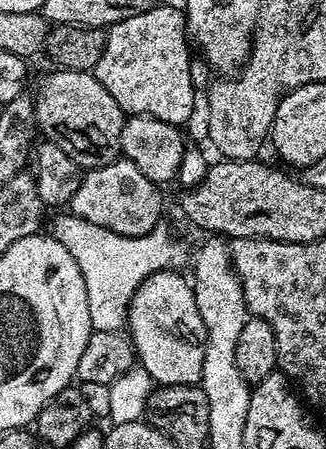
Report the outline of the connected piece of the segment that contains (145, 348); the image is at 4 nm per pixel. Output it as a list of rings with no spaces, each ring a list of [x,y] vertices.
[[[156,269],[150,277],[141,281],[128,302],[126,312],[126,331],[132,340],[135,358],[144,366],[144,371],[153,379],[153,384],[169,387],[170,385],[196,385],[200,382],[202,361],[204,360],[204,317],[198,313],[196,292],[193,284],[188,283],[172,269]]]

